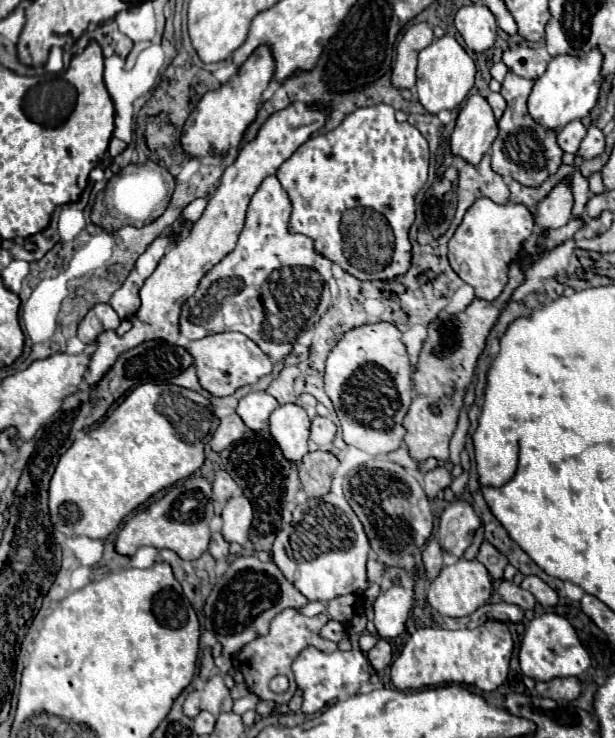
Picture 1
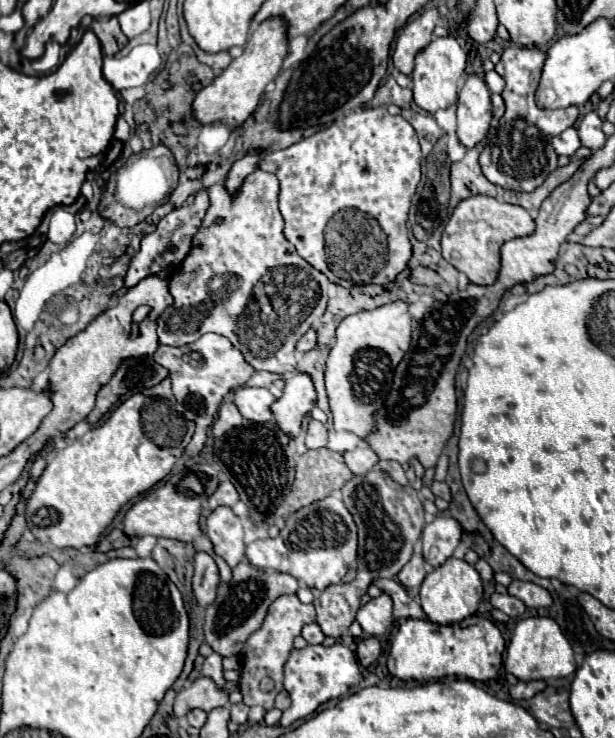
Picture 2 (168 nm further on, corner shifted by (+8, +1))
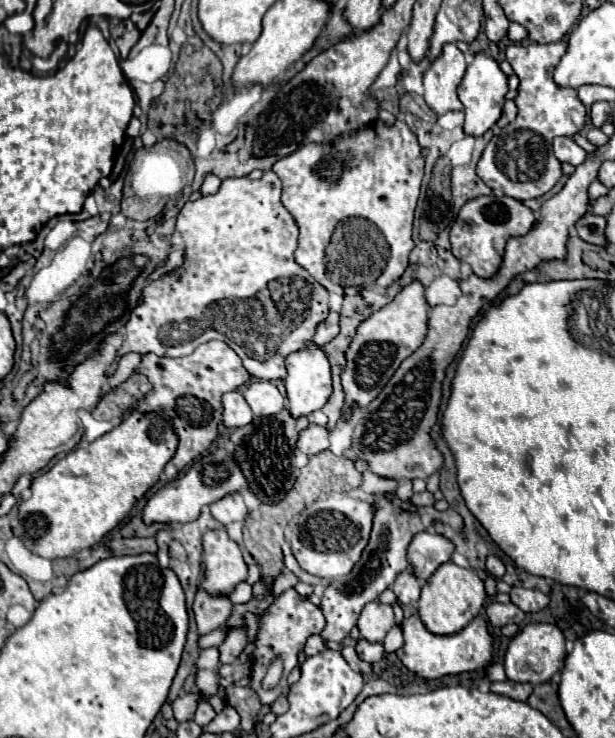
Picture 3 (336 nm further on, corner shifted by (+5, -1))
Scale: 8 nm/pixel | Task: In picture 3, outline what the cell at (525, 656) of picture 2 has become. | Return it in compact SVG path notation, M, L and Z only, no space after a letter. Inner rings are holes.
M529 624L519 634L515 634L505 652L505 674L513 682L529 682L529 684L543 684L551 680L553 674L563 668L565 656L565 638L561 630L553 624Z

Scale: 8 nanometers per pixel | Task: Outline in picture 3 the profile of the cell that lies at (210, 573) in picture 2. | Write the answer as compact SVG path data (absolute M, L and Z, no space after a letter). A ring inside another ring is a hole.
M199 590L193 602L199 636L223 626L231 616L231 610L233 610L233 604L227 596L209 596L207 592Z

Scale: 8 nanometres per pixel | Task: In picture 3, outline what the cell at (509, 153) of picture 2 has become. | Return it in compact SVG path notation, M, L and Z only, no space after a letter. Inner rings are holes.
M567 40L551 44L519 42L507 46L507 62L513 66L519 76L519 96L515 104L519 114L515 122L499 130L491 142L491 148L485 148L477 164L477 176L493 190L501 190L505 196L515 200L529 200L547 194L555 182L561 178L561 164L551 152L551 140L555 136L577 134L585 120L585 106L579 102L573 88L563 88L555 84L553 70L559 64L561 56L567 50Z

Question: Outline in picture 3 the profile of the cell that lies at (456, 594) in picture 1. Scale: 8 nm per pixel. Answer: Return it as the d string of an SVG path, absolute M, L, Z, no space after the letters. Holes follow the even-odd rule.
M453 562L441 564L427 580L419 598L419 618L433 634L455 634L465 628L483 608L487 600L483 580L469 568L461 568Z

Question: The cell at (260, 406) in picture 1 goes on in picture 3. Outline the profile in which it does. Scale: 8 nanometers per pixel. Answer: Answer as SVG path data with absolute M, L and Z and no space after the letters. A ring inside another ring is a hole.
M251 382L245 390L243 396L247 404L251 406L255 416L273 416L275 412L281 412L285 408L283 396L279 394L277 386L273 382Z

